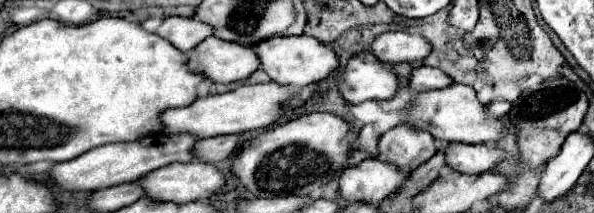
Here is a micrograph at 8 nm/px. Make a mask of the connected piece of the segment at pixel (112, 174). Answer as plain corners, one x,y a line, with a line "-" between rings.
156,134
136,142
120,142
120,144
104,144
100,148
92,148
78,156
76,160
60,162
52,166
52,176
66,190
100,190
124,182
136,182
144,178
148,172
164,168
172,162
192,162
192,148
198,140
194,136
172,136
172,134

